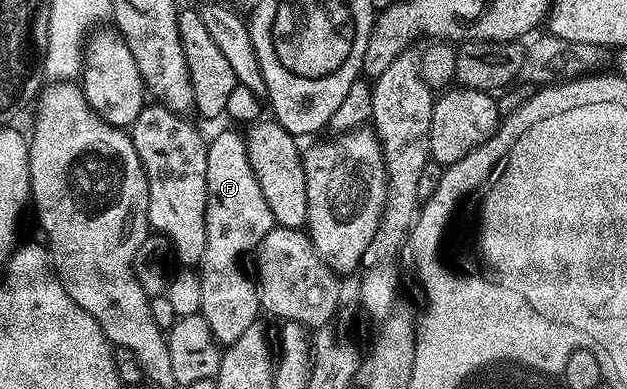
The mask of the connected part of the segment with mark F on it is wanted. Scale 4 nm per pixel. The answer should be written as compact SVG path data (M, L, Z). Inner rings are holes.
M221 131L207 143L207 245L199 264L203 285L203 305L199 313L222 345L239 341L239 336L258 322L262 314L256 282L250 272L249 275L245 272L241 262L245 255L252 256L256 252L263 237L275 226L271 205L267 205L259 181L255 181L245 138L237 131Z

